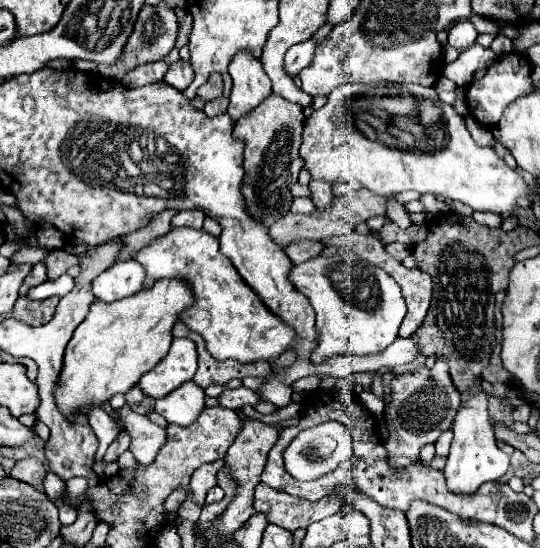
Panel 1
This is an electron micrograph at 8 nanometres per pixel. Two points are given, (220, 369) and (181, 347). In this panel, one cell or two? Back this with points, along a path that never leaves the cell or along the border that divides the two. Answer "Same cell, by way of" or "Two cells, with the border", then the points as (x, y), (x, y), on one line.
Two cells, with the border (173, 337), (189, 338), (190, 340), (192, 340), (192, 342), (194, 342), (194, 344), (196, 344), (198, 361), (196, 374), (194, 374), (193, 380)

